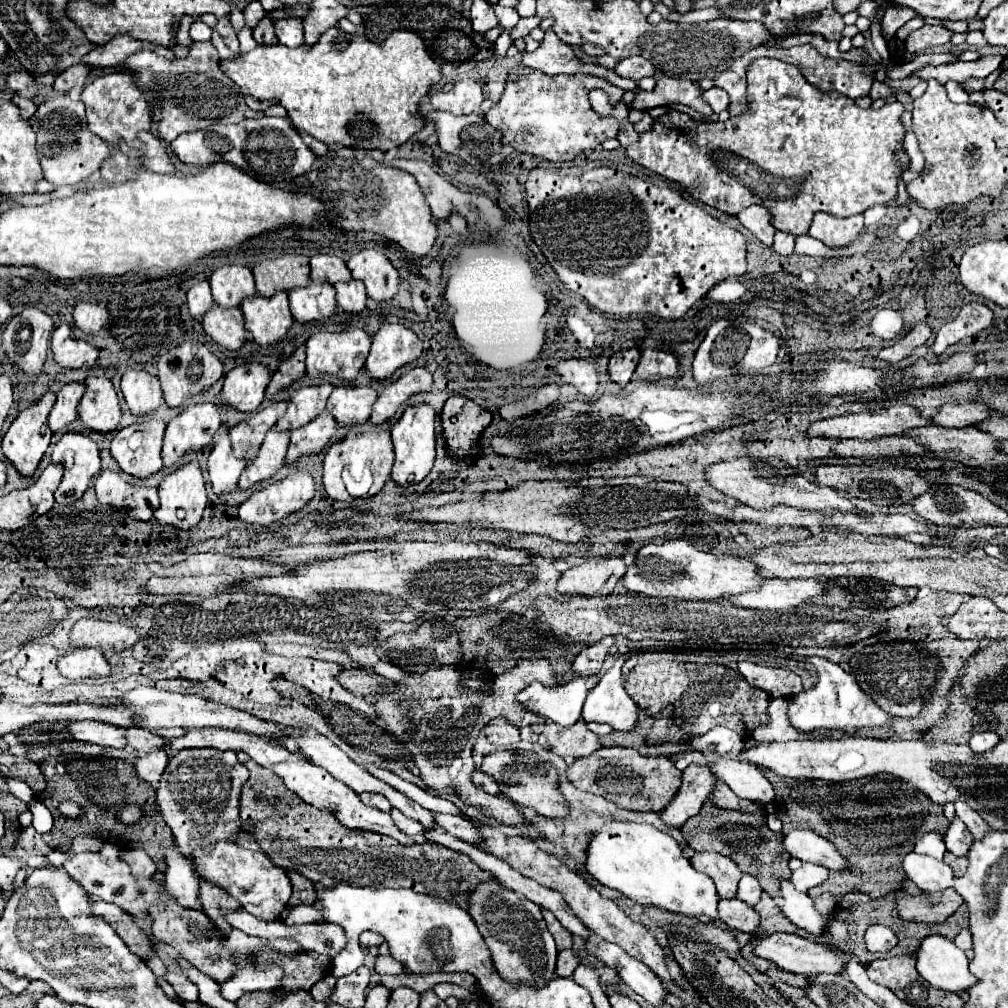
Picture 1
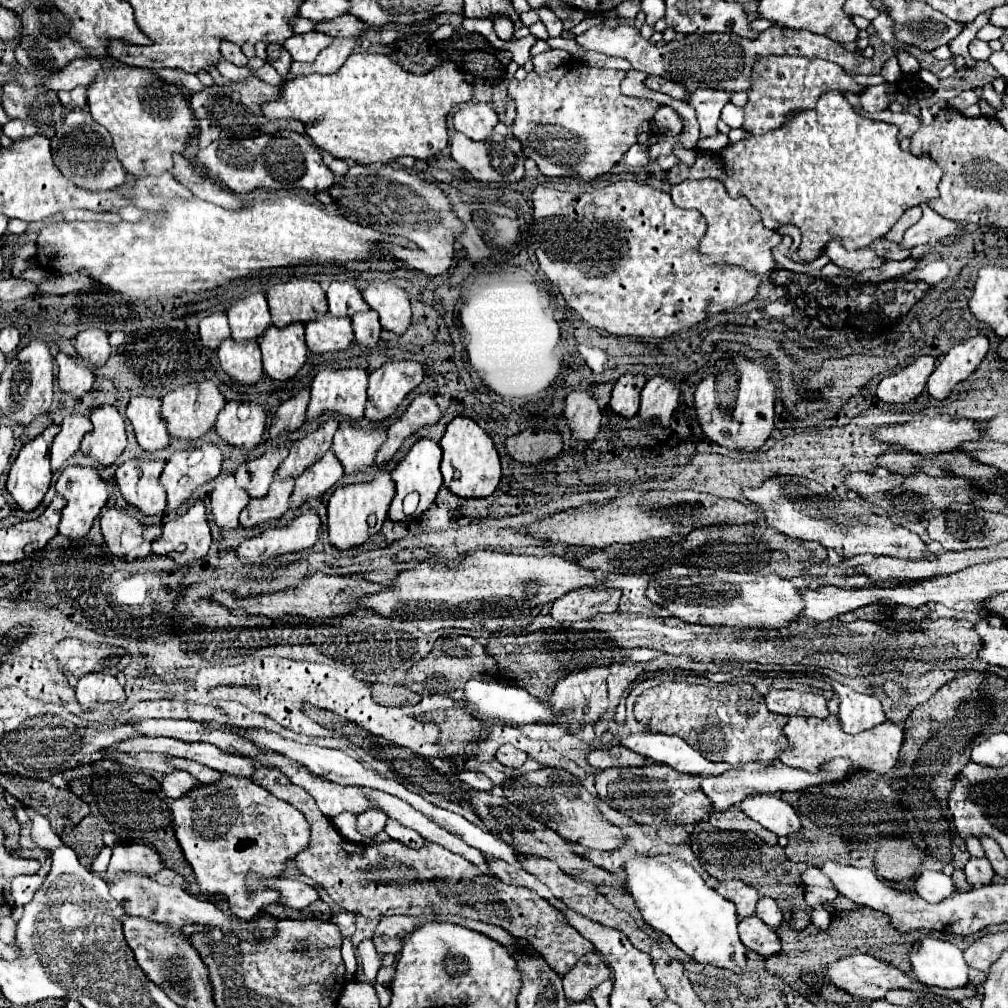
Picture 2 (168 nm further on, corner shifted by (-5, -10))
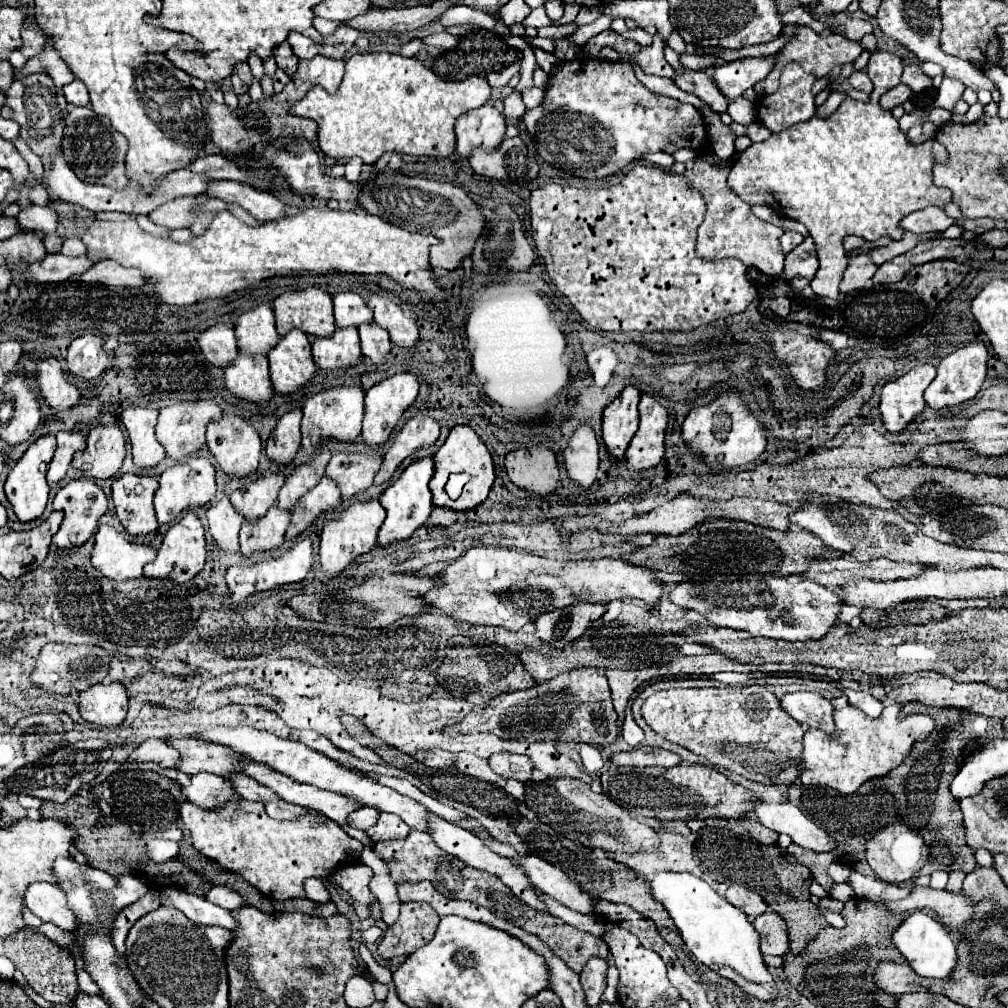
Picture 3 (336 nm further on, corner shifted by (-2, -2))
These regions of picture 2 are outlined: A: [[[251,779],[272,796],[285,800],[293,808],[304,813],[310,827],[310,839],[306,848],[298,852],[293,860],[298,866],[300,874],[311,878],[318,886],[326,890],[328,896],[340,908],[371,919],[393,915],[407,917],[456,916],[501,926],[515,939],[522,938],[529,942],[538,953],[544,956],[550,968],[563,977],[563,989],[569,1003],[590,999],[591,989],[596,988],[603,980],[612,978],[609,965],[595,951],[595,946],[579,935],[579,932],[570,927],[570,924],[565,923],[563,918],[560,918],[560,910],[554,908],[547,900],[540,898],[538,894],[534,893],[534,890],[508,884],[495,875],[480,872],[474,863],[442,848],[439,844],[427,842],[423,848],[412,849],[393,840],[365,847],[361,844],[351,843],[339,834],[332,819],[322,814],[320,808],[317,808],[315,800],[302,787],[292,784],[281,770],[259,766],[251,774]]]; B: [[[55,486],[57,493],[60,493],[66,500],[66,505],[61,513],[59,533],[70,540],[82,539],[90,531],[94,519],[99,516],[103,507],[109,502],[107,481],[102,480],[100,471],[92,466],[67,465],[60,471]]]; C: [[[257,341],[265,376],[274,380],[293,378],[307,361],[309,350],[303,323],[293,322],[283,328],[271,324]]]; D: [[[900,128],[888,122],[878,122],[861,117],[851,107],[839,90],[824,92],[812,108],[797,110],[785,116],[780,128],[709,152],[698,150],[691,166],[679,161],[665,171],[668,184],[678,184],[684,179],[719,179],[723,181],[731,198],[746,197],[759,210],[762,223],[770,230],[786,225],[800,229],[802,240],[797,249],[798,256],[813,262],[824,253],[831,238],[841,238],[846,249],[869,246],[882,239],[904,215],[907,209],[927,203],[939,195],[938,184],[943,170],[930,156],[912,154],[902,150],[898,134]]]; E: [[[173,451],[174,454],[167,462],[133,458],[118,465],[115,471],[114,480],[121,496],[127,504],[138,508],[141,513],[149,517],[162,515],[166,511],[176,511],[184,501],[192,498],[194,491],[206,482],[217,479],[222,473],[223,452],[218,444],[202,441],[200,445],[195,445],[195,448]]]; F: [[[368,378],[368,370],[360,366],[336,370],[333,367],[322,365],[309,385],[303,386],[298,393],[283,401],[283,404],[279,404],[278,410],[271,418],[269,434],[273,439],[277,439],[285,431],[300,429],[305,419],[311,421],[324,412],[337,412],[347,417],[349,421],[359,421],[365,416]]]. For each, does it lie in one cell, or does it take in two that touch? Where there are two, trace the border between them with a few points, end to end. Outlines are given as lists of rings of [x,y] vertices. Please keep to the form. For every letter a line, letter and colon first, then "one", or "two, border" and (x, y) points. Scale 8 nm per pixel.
A: two, border (594, 951), (584, 953), (562, 976)
B: one
C: one
D: one
E: two, border (165, 462), (160, 474), (160, 481), (165, 491), (167, 510)
F: two, border (310, 384), (310, 395), (305, 411), (306, 419)

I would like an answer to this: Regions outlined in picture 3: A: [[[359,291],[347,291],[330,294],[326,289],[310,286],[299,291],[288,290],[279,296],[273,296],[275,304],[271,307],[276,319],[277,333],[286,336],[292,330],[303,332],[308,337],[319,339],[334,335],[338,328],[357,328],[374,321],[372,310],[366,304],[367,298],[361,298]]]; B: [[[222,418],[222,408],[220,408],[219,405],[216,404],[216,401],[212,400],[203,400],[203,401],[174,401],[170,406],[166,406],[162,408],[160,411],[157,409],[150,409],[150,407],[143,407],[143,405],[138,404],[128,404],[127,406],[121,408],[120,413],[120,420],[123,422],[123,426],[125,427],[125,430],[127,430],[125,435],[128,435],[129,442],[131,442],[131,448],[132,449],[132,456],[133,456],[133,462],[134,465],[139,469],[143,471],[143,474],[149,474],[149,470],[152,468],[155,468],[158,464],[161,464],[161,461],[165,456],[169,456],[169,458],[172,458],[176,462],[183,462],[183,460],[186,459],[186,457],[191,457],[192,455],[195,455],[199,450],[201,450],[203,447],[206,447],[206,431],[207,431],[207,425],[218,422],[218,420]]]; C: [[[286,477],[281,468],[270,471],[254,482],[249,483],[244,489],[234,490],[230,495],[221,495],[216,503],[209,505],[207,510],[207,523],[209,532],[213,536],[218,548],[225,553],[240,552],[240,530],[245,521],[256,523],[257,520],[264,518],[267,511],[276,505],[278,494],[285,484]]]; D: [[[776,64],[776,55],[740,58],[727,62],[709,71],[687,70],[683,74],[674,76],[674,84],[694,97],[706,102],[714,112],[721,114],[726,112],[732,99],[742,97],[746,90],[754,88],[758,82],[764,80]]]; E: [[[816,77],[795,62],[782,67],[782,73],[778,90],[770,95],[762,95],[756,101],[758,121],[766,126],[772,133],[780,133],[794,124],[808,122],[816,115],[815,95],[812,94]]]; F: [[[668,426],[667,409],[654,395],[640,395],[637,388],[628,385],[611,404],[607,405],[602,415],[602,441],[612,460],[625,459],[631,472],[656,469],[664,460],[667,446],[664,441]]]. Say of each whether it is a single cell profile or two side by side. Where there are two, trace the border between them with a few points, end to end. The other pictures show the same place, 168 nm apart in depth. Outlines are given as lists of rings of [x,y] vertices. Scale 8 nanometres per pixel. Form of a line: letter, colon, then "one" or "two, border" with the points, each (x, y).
A: two, border (332, 294), (333, 317), (336, 327)
B: two, border (158, 411), (154, 433), (155, 438), (166, 454)
C: two, border (227, 496), (230, 504), (246, 520)
D: two, border (709, 71), (718, 89), (731, 99)
E: one
F: two, border (640, 395), (637, 405), (639, 418), (637, 429), (628, 443), (624, 454), (625, 458)

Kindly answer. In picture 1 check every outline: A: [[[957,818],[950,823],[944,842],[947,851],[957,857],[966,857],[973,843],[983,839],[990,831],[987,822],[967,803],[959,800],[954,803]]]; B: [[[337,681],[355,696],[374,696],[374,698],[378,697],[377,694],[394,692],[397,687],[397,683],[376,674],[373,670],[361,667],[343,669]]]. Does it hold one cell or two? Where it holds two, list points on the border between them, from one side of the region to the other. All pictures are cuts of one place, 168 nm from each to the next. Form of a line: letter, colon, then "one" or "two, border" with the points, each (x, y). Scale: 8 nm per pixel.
A: two, border (959, 817), (967, 829), (975, 840)
B: one

